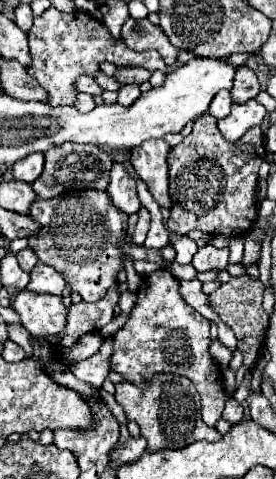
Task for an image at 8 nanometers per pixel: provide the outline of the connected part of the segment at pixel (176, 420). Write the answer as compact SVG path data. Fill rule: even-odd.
M158 374L146 388L138 388L130 382L116 384L116 402L124 408L126 418L134 420L140 426L140 434L146 438L146 450L158 452L158 450L178 450L184 448L196 440L216 442L222 436L216 428L210 428L202 422L200 416L200 394L196 392L194 384L176 374Z

